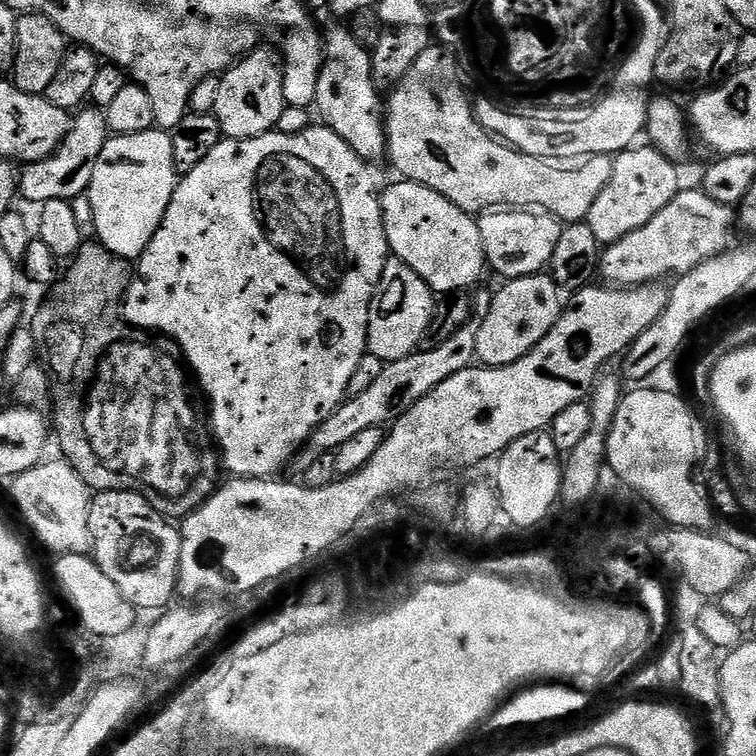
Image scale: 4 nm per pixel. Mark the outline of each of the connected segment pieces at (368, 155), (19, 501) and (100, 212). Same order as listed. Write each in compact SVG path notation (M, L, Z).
M333 26L322 36L326 49L318 74L315 111L320 111L323 127L334 130L354 154L369 162L383 161L388 147L386 131L386 108L382 103L381 89L372 77L372 54L352 37L347 27Z
M57 458L45 459L30 470L11 477L12 500L18 511L24 515L32 532L55 554L78 554L86 556L91 553L90 506L94 495L87 482L68 465L67 460Z
M153 130L138 134L116 134L109 138L98 155L97 165L94 166L93 178L86 191L88 208L92 211L92 224L96 227L95 239L106 246L114 254L125 260L135 261L154 238L162 218L172 201L172 195L178 183L178 173L174 162L172 137L167 131Z

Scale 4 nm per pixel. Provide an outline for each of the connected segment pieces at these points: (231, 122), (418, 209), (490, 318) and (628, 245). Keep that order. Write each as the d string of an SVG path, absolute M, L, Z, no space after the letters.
M265 50L248 53L243 60L237 60L227 72L219 77L218 99L214 101L212 112L218 118L221 133L229 140L249 140L275 129L278 118L282 118L282 110L286 106L286 76L272 56Z
M403 178L397 179L397 181L397 184L392 184L388 189L383 189L380 192L380 209L384 215L384 229L388 239L389 253L395 259L401 260L406 266L410 266L410 270L414 270L414 274L418 274L418 278L422 278L422 282L426 282L433 293L447 294L449 292L463 292L471 289L471 284L478 283L480 275L486 272L486 261L482 250L482 234L478 234L478 226L476 225L477 217L471 212L464 212L458 206L454 206L454 202L450 202L450 198L442 198L442 194L438 194L438 190L430 190L430 186L422 186L418 182Z
M551 275L514 278L501 285L500 289L495 289L490 310L484 315L484 321L478 330L476 360L486 368L510 366L518 362L518 358L534 350L534 346L538 346L538 342L546 338L562 309L562 292Z
M681 190L670 206L658 210L646 226L626 234L618 242L607 245L601 251L598 276L601 281L620 288L635 288L637 284L664 282L667 276L679 278L694 270L703 260L709 260L729 247L728 239L734 228L734 212L731 207L716 202L701 190Z

